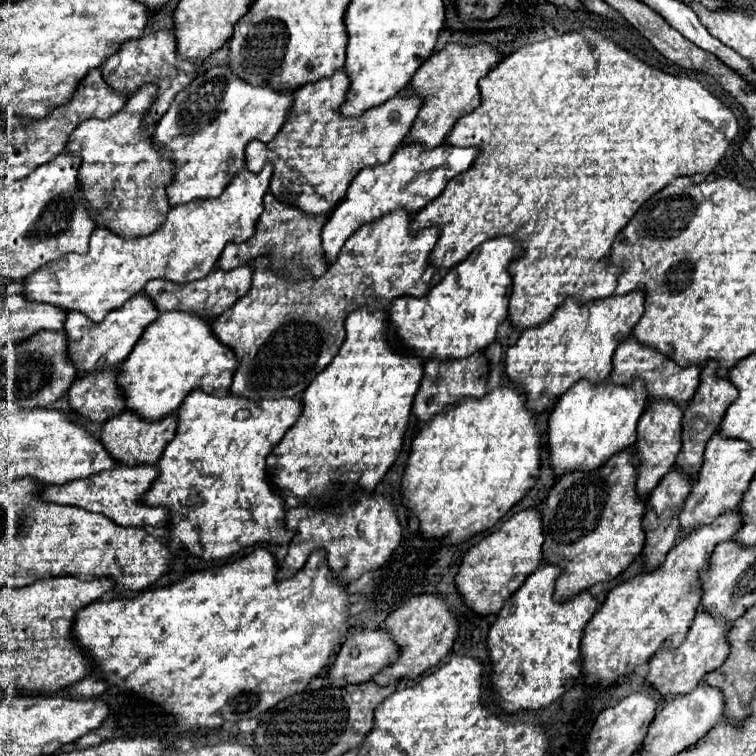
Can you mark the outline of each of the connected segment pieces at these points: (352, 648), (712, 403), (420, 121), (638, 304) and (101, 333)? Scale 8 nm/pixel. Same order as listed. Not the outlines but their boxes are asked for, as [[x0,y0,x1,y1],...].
[[327,630,399,686],[675,362,737,476],[401,44,501,148],[505,290,645,414],[65,294,159,376]]

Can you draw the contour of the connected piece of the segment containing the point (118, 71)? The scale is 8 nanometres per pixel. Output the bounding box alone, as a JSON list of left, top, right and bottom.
[103,30,199,128]

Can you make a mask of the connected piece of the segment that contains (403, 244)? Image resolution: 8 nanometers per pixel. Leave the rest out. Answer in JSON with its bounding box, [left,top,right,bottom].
[211,210,437,400]

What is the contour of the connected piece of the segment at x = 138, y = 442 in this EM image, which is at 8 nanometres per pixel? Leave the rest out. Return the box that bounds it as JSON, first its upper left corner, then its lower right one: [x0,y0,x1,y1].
[99,410,177,466]

